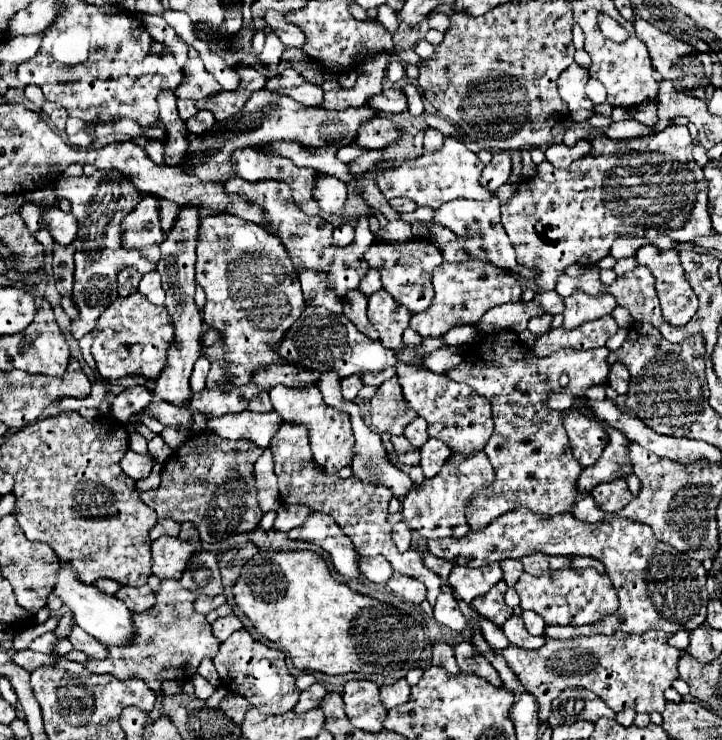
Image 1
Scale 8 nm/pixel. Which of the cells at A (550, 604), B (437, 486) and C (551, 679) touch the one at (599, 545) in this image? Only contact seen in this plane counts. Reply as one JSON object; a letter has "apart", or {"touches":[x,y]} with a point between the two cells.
{"A":{"touches":[598,620]},"B":{"touches":[450,536]},"C":{"touches":[611,634]}}

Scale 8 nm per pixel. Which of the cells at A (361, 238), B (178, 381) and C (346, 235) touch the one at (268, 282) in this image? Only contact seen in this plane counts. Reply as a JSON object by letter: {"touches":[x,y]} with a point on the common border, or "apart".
{"A":{"touches":[287,252]},"B":{"touches":[195,252]},"C":"apart"}

